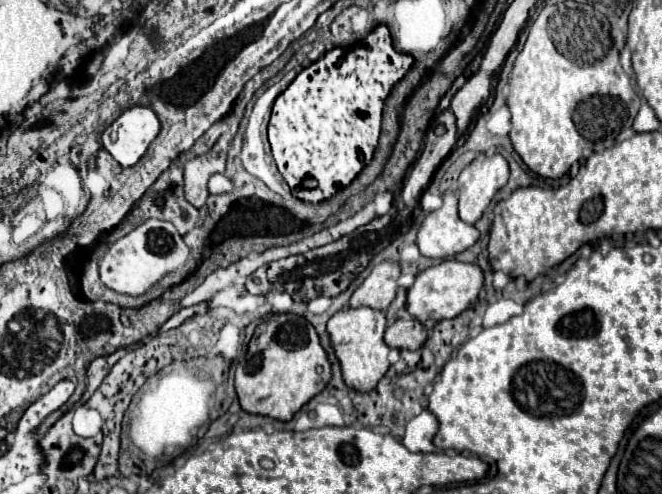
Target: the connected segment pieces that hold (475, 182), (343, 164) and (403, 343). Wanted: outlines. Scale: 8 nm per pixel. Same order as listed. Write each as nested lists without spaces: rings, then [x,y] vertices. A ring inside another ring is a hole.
[[[480,154],[476,156],[460,174],[460,218],[468,224],[474,224],[496,192],[508,182],[510,166],[502,154]]]
[[[378,24],[358,44],[328,50],[322,58],[318,58],[308,68],[304,68],[296,76],[296,80],[292,80],[292,84],[276,98],[268,124],[268,140],[278,170],[298,200],[312,204],[328,200],[338,190],[348,186],[372,160],[380,136],[380,118],[382,118],[384,100],[390,94],[390,90],[396,86],[396,82],[410,70],[412,62],[414,58],[410,54],[402,54],[394,50],[390,30],[384,24]],[[306,176],[316,178],[318,188],[304,190],[300,184]]]
[[[414,318],[410,320],[396,320],[386,328],[386,344],[400,350],[418,350],[424,340],[428,338],[426,326]]]

